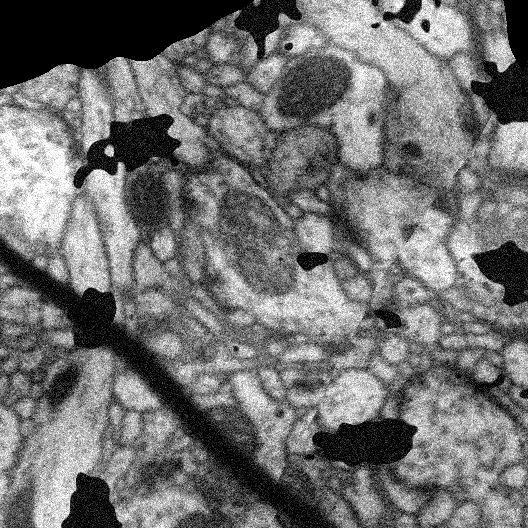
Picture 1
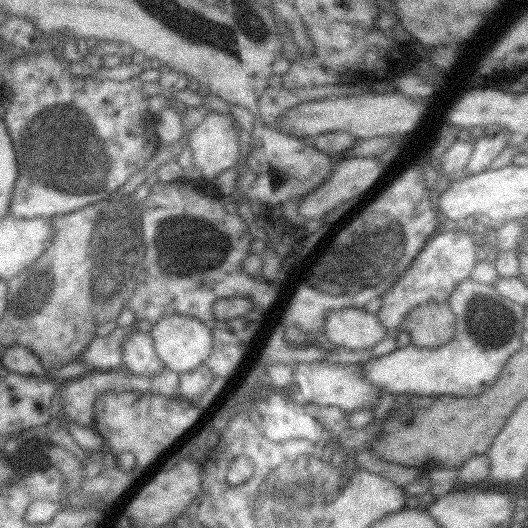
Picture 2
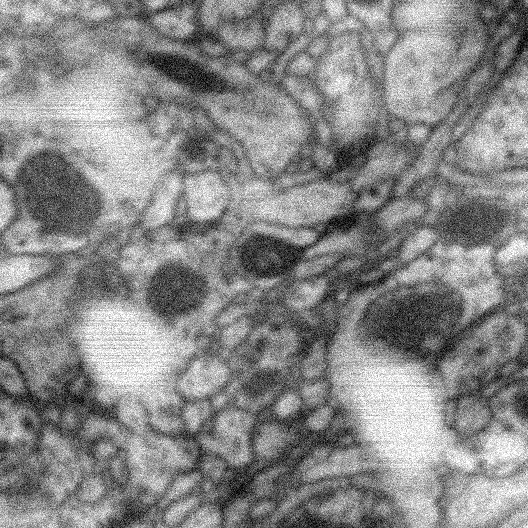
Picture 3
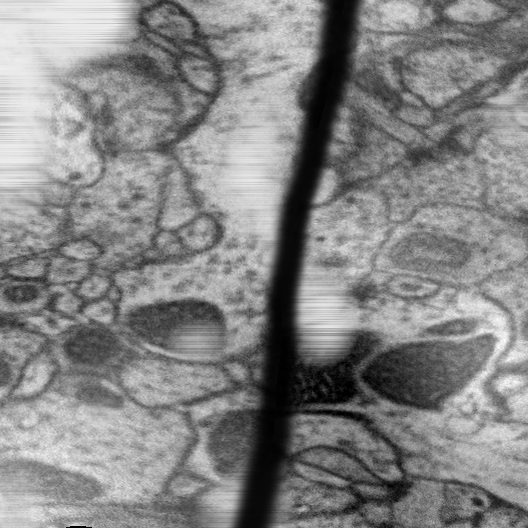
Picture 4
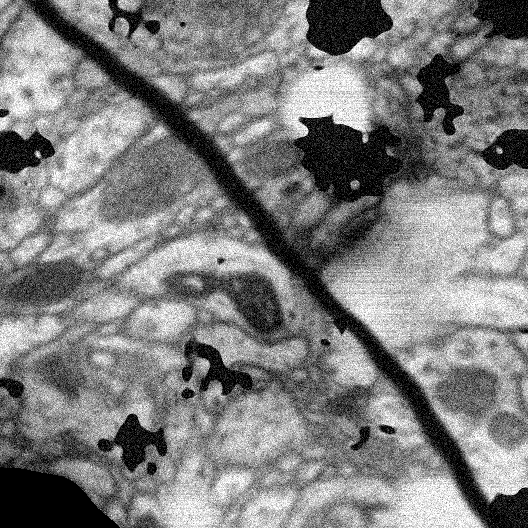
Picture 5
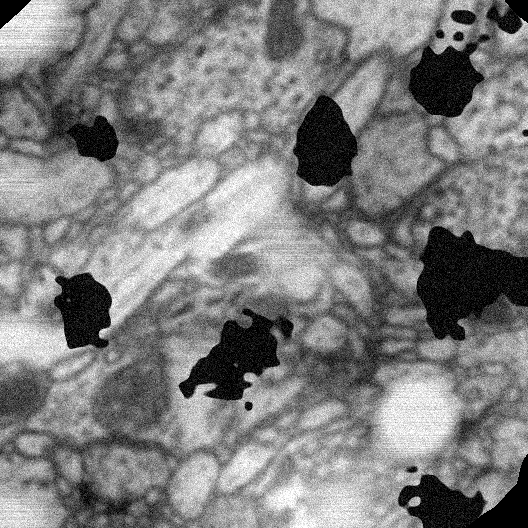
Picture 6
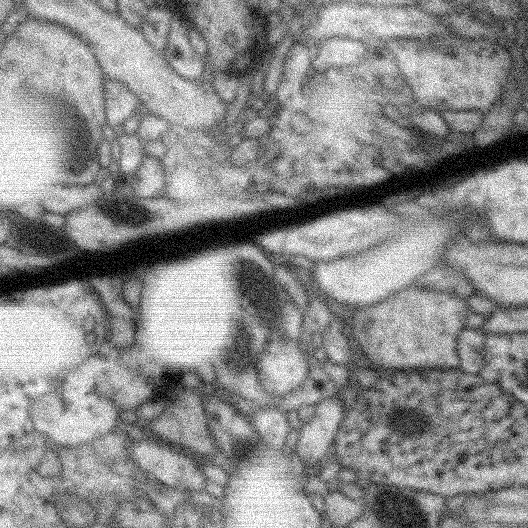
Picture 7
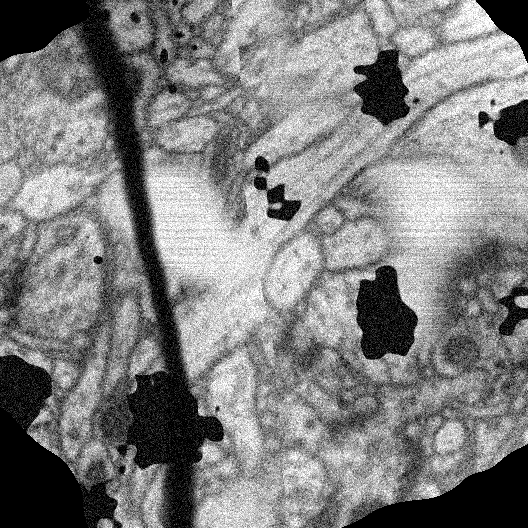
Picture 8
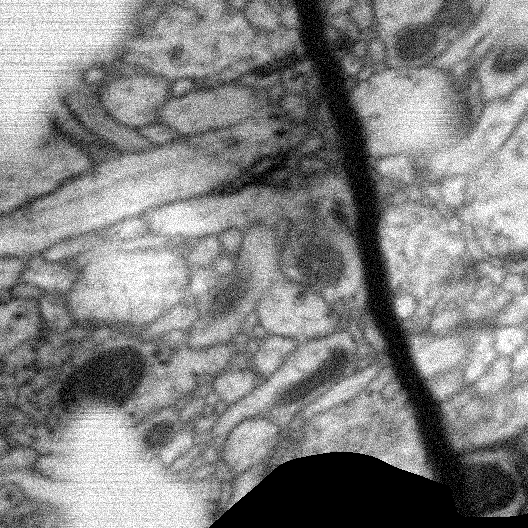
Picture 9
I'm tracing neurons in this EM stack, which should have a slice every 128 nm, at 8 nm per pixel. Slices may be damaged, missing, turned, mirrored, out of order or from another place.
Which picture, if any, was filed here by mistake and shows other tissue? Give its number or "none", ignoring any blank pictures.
4

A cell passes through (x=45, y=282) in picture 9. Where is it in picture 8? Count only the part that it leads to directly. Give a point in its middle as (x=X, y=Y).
(x=410, y=41)

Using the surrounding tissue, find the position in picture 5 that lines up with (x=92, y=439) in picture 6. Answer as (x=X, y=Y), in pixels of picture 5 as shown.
(x=89, y=198)

